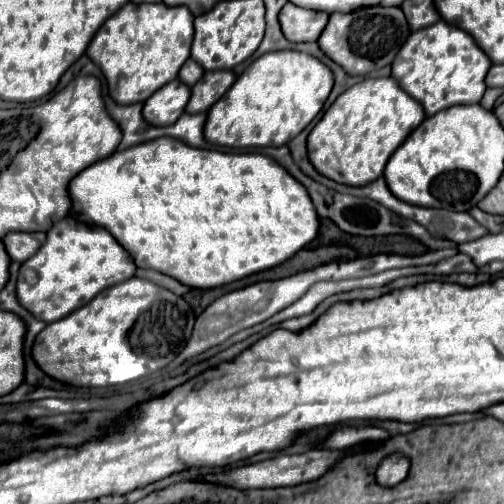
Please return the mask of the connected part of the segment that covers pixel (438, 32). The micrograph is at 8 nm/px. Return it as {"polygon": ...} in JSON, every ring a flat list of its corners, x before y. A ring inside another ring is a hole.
{"polygon":[[439,20,431,28,407,36,391,64,391,78,395,78,397,84,423,106,425,116,433,116,455,104,477,104,487,88,485,74,489,66,491,60,487,60,487,54,477,48,467,32]]}

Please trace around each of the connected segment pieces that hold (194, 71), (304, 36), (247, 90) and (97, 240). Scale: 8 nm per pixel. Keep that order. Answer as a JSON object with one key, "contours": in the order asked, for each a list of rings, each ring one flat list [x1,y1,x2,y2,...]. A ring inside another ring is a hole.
{"contours":[[[191,58,179,70,179,80,183,84,187,84,187,82,193,82,195,84,201,76,203,76,203,68,199,64,195,64,195,60,191,60]],[[287,2,279,12,279,24,283,28,283,34,289,42,315,42,325,24,329,14,305,10,291,2]],[[295,50,269,52,249,64,225,96,211,106,203,134,209,144,223,148,283,146,321,112,331,88,333,74,317,58]],[[63,218,47,232,45,244,25,260,17,278,17,302,45,324,57,322,93,300,101,290,115,286,135,274,131,256,119,242,97,226,79,224,73,218]]]}

